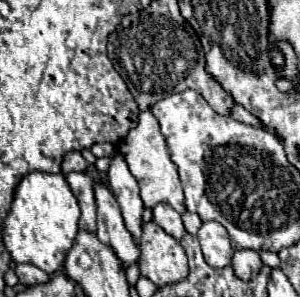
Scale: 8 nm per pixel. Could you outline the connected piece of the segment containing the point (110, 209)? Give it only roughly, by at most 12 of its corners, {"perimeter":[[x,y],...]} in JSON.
{"perimeter":[[94,182],[96,236],[124,266],[140,250],[122,222],[114,194]]}

